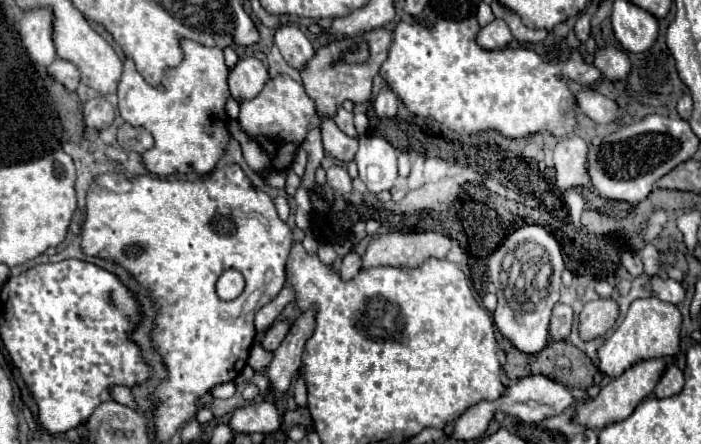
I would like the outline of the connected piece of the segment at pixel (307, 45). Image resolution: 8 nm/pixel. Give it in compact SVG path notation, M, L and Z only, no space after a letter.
M284 25L276 31L276 45L290 67L296 71L306 69L308 61L314 57L314 47L308 37L296 25Z

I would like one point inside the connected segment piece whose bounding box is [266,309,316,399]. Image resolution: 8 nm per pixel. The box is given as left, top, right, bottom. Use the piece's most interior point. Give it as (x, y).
(287, 359)

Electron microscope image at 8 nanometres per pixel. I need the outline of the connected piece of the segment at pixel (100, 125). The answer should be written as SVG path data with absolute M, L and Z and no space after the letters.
M94 97L84 103L84 123L86 127L96 127L98 131L108 129L114 123L114 109L106 97Z

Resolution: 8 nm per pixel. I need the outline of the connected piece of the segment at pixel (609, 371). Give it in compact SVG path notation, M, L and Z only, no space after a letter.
M656 295L632 301L620 327L598 349L600 371L606 373L608 377L618 377L638 361L676 357L680 353L680 327L682 327L682 315L676 305L664 303Z

